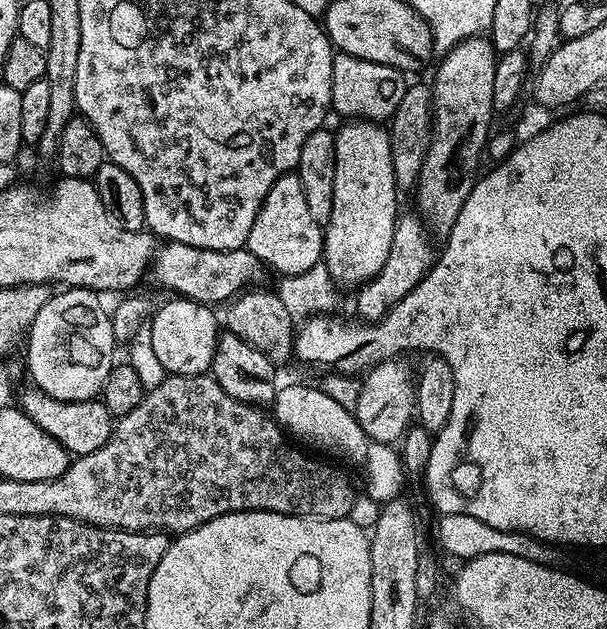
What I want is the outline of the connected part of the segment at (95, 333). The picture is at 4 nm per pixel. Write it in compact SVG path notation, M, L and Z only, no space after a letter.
M87 288L61 289L43 305L27 330L26 374L39 390L54 400L93 401L106 384L106 376L110 376L118 341L109 311L104 311L100 298L97 291Z

